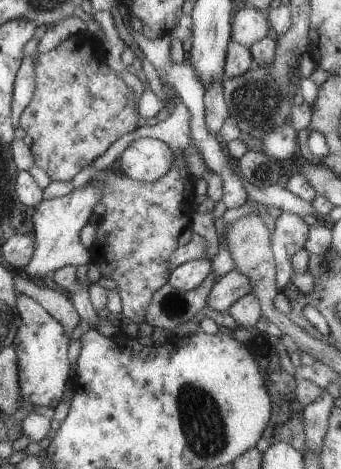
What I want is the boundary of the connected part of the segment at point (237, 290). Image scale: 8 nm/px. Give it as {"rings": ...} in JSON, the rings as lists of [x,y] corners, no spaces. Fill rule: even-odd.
{"rings":[[[233,269],[223,276],[217,277],[214,286],[208,293],[207,305],[216,312],[226,312],[238,298],[250,293],[252,293],[250,280]]]}

